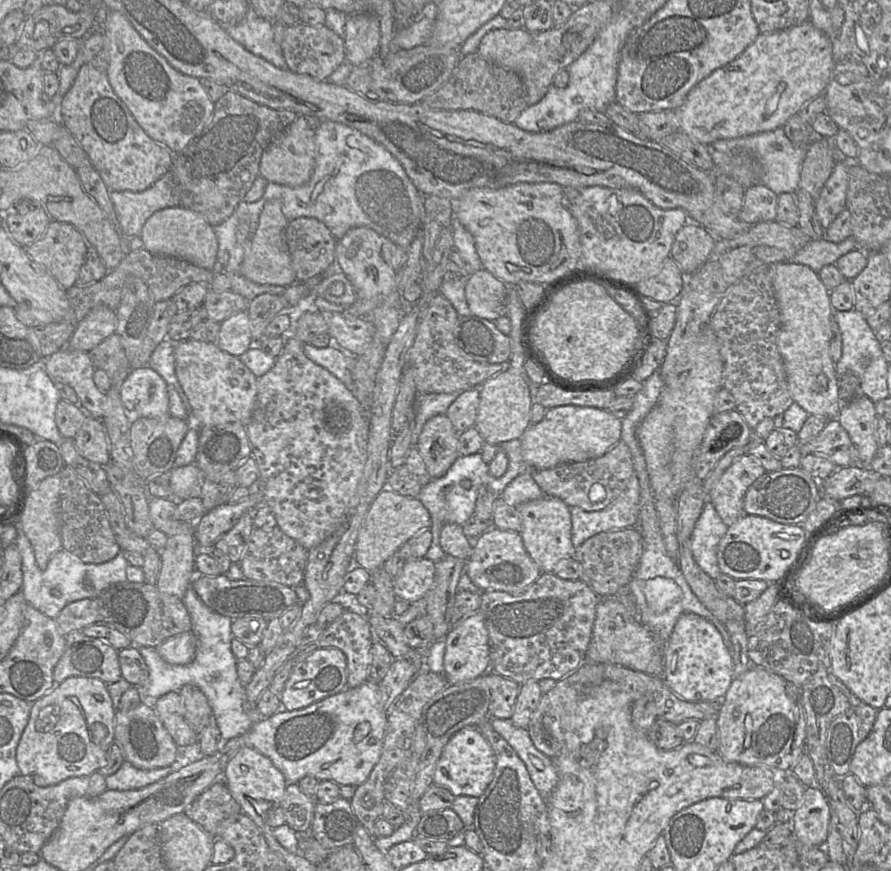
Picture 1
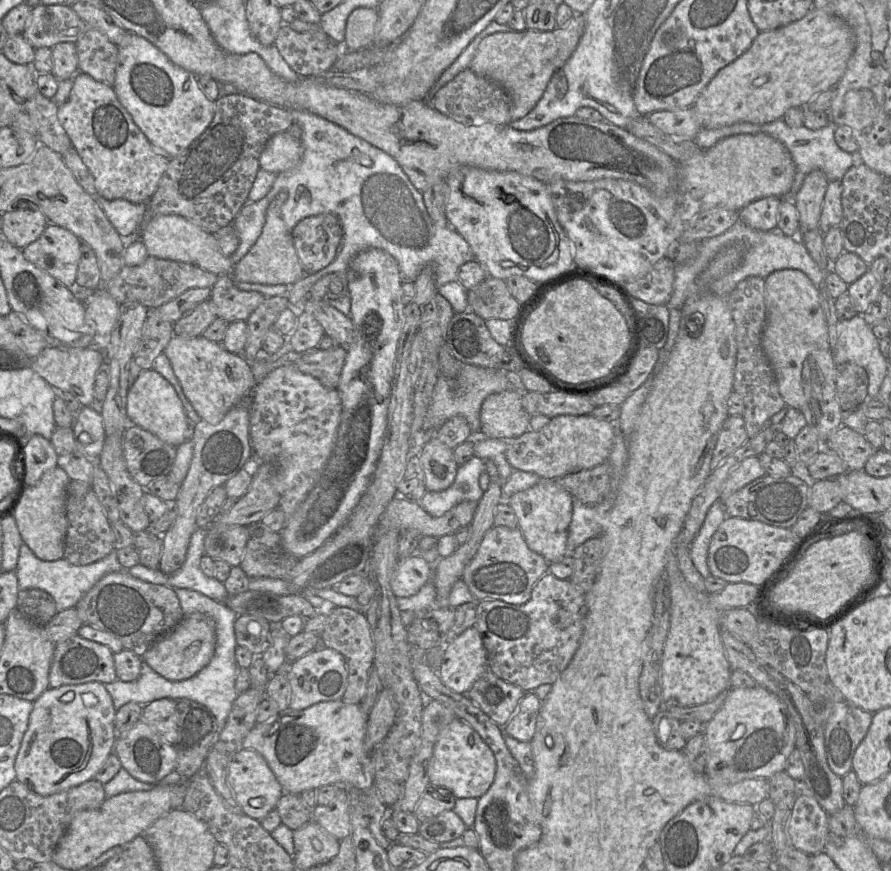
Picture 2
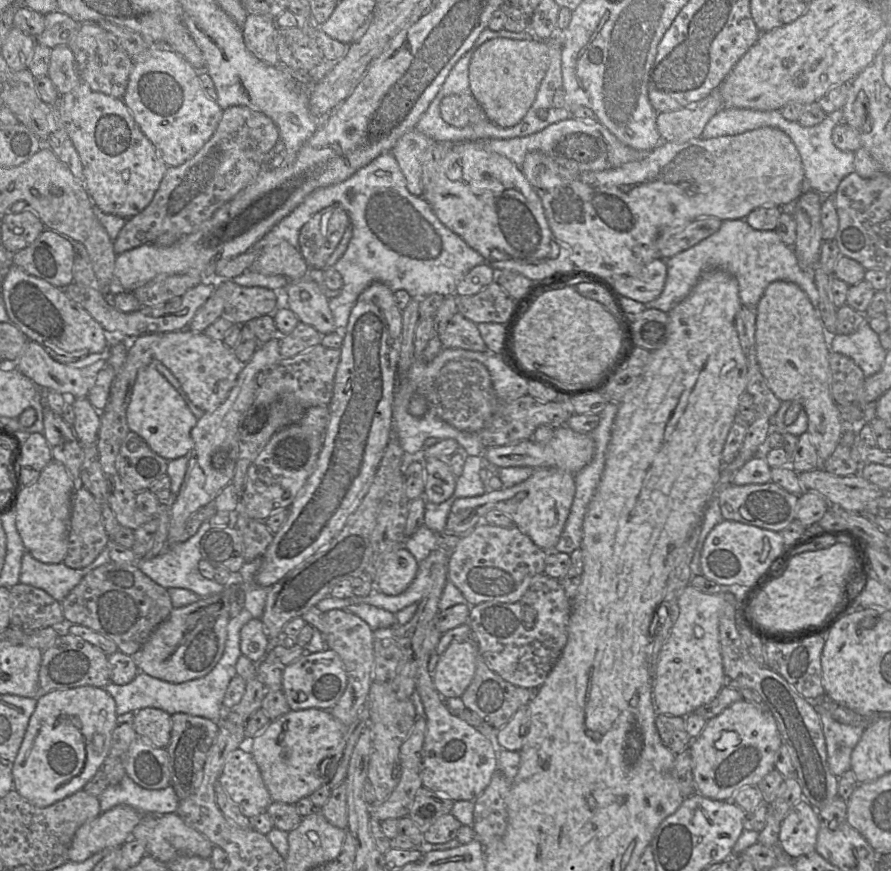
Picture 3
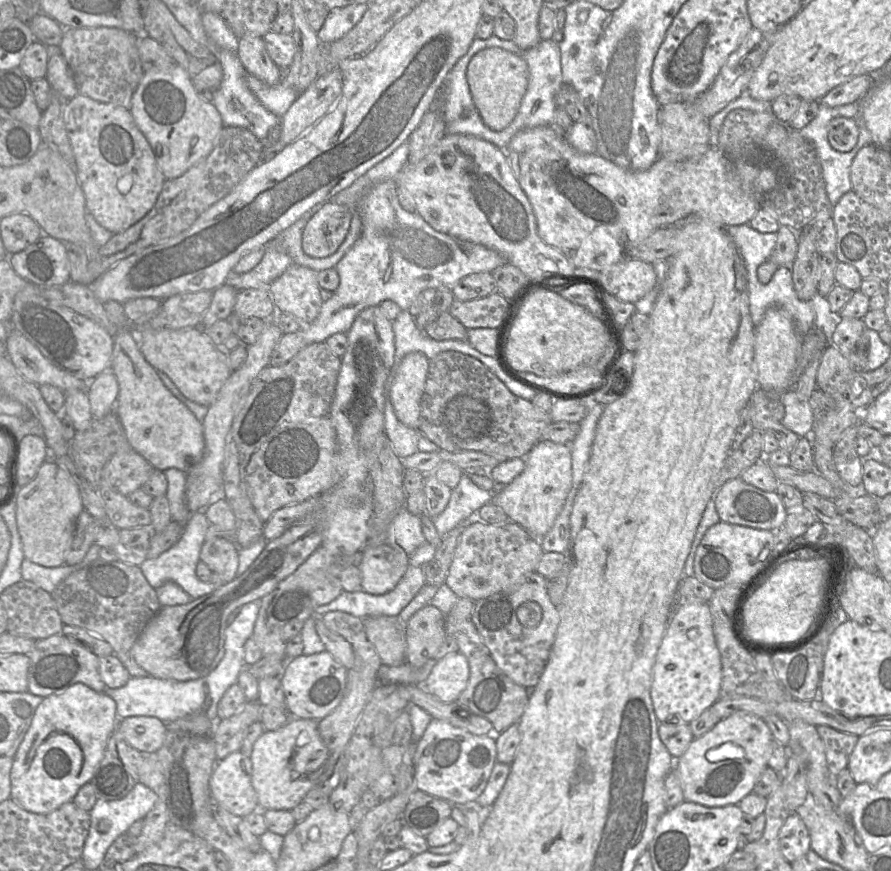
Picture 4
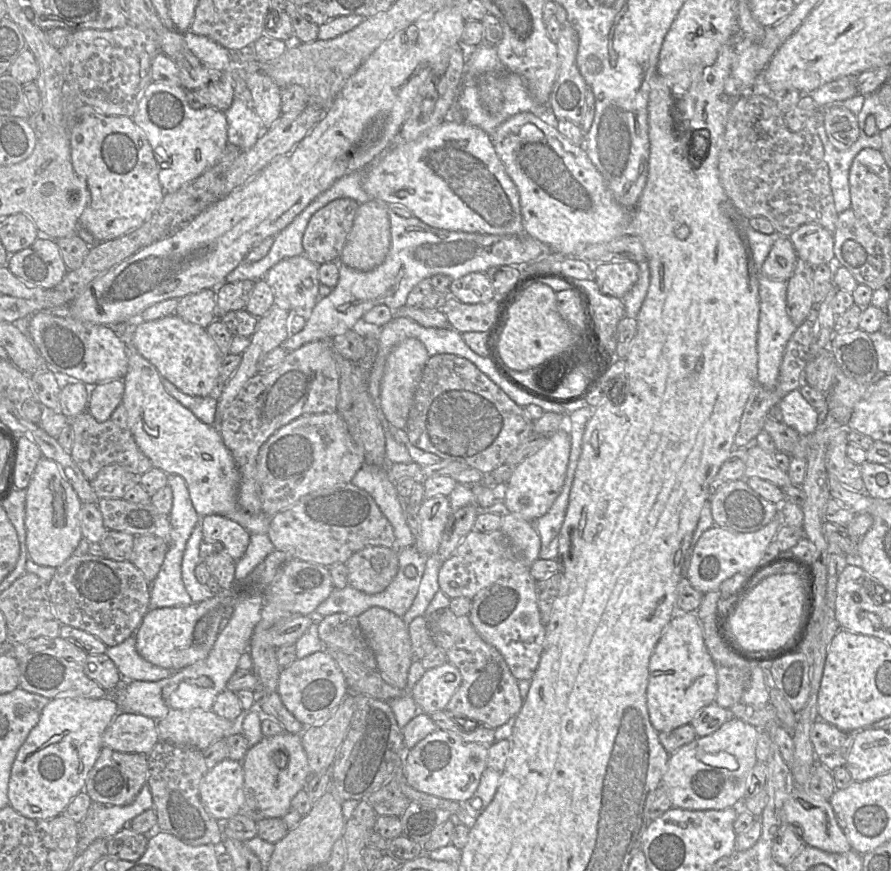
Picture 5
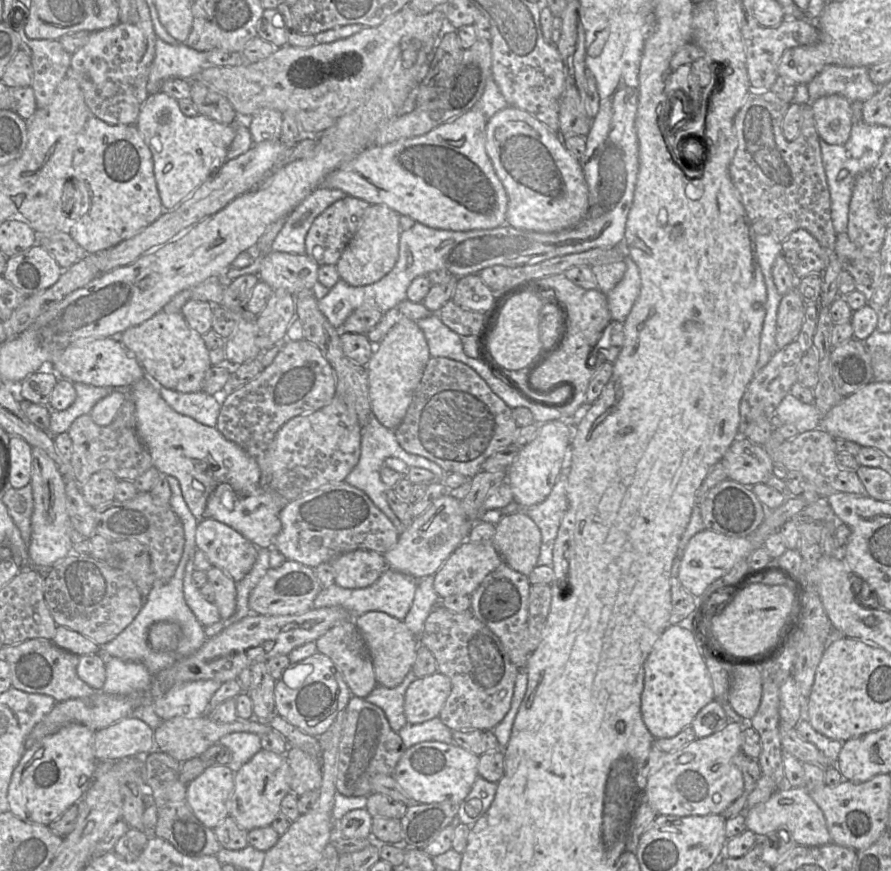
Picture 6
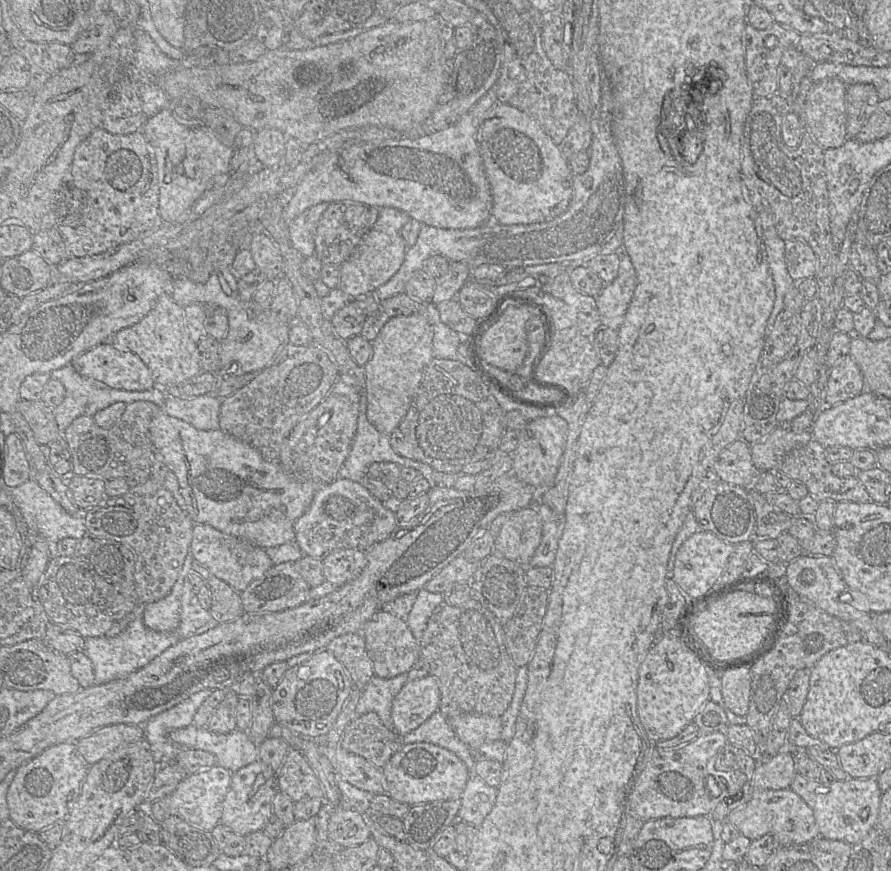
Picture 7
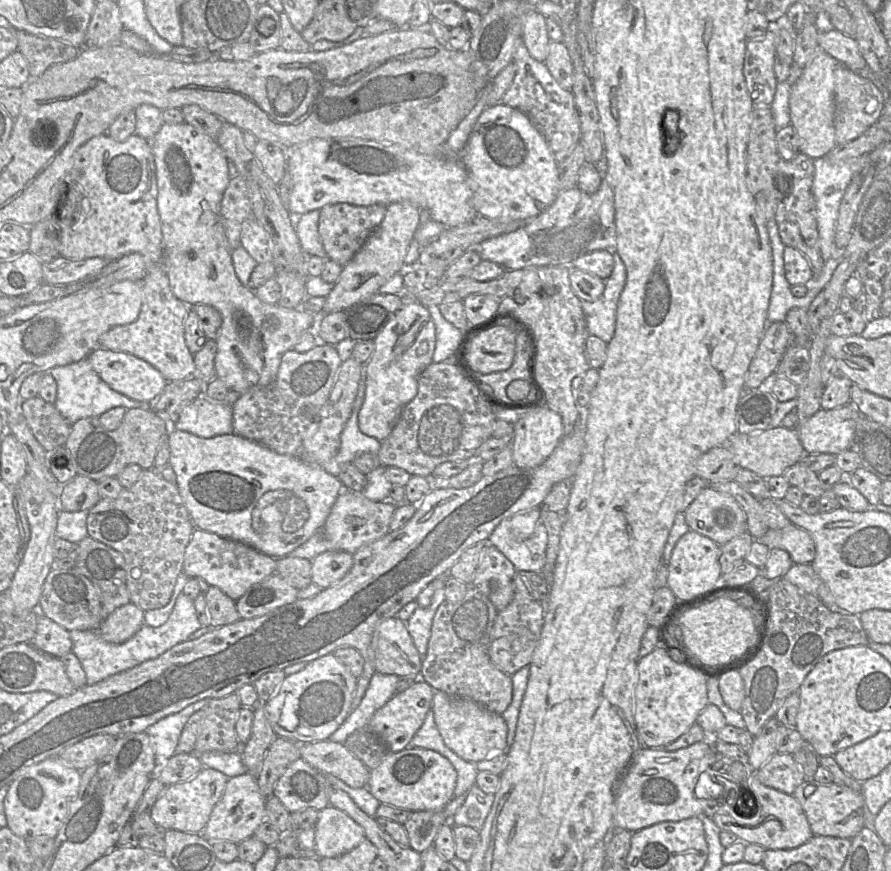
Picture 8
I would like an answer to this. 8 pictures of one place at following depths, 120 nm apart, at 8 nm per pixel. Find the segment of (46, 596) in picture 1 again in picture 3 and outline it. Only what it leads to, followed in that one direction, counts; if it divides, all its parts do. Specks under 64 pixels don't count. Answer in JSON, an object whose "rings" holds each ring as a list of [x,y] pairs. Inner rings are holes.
{"rings":[[[110,543],[91,564],[74,569],[66,566],[64,562],[57,564],[40,562],[26,551],[22,557],[19,581],[42,589],[56,601],[62,602],[85,575],[111,561],[109,552]]]}

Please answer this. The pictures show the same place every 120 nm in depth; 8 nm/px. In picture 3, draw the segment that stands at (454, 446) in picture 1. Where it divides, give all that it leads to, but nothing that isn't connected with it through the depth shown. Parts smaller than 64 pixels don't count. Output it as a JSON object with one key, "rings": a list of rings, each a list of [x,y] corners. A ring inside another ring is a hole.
{"rings":[[[428,458],[424,462],[424,498],[426,501],[440,504],[450,498],[455,490],[456,477],[447,463],[437,458]]]}

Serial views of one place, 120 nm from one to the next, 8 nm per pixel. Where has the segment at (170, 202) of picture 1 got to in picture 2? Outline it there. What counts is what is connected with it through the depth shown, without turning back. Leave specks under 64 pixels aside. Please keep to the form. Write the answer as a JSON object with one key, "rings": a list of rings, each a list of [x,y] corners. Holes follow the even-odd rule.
{"rings":[[[94,196],[118,234],[126,240],[139,236],[146,219],[146,204],[134,204],[123,199],[107,200]]]}

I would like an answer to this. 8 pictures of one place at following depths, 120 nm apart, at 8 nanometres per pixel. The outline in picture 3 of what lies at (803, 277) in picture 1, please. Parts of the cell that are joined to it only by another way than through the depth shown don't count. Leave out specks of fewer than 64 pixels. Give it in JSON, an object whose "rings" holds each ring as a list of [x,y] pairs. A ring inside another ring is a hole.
{"rings":[[[777,280],[767,286],[757,304],[755,343],[757,361],[768,387],[779,400],[798,401],[802,404],[808,417],[807,431],[811,435],[820,462],[824,462],[834,452],[847,427],[830,393],[829,353],[831,350],[826,342],[826,329],[818,308],[812,305],[807,294],[797,284]]]}

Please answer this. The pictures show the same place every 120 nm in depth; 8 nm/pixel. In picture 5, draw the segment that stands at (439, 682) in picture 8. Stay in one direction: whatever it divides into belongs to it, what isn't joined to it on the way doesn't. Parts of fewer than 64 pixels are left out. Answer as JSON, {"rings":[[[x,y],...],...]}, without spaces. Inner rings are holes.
{"rings":[[[447,607],[425,616],[435,645],[445,652],[447,662],[456,666],[462,677],[460,686],[444,711],[454,718],[473,720],[493,729],[516,716],[523,705],[518,680],[502,654],[476,631],[469,615],[457,616]]]}

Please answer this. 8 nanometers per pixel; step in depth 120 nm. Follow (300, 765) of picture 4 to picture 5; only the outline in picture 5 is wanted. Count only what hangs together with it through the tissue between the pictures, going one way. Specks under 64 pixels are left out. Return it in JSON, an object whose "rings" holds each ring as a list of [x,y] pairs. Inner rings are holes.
{"rings":[[[283,732],[263,737],[250,747],[242,760],[244,787],[238,814],[259,821],[264,818],[282,818],[291,808],[291,800],[305,788],[310,777],[308,758],[301,743],[301,735]]]}

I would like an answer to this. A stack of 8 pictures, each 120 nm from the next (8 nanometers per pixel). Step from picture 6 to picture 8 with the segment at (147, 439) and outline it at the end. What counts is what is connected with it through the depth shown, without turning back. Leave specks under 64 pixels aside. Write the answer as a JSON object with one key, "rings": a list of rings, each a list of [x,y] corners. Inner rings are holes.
{"rings":[[[170,429],[168,464],[176,474],[176,485],[195,528],[216,533],[279,559],[289,556],[297,547],[322,530],[343,490],[338,477],[323,467],[296,455],[278,454],[269,448],[237,434],[202,438],[186,431]]]}

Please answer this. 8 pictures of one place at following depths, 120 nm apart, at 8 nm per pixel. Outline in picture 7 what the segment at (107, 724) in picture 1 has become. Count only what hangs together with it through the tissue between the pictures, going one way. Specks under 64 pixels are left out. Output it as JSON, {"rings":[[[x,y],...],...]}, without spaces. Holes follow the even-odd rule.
{"rings":[[[74,742],[47,748],[17,769],[7,793],[10,819],[17,826],[36,833],[64,820],[80,795],[89,767]]]}

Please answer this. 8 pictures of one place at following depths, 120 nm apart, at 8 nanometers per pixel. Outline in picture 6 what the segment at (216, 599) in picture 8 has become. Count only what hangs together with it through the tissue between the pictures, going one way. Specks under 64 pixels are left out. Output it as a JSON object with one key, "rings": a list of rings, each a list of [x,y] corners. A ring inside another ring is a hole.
{"rings":[[[215,566],[208,570],[207,578],[215,591],[214,604],[218,608],[221,620],[229,619],[236,610],[236,582],[227,573]]]}

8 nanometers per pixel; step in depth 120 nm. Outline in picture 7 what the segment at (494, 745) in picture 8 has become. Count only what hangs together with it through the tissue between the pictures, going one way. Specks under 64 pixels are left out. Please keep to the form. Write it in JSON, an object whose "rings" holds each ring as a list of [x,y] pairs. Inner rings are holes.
{"rings":[[[463,714],[451,717],[448,721],[458,738],[469,749],[502,737],[502,722],[498,717]]]}

